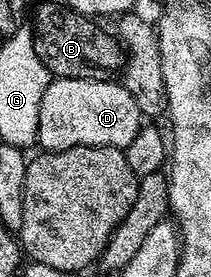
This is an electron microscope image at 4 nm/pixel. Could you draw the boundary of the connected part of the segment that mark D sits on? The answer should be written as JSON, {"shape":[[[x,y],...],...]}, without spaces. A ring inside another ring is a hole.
{"shape":[[[79,78],[50,79],[47,90],[43,94],[43,102],[39,102],[39,126],[37,127],[38,145],[46,152],[58,152],[75,146],[107,146],[124,150],[143,127],[143,113],[137,99],[127,91],[124,83],[112,84],[112,79],[80,80]]]}

